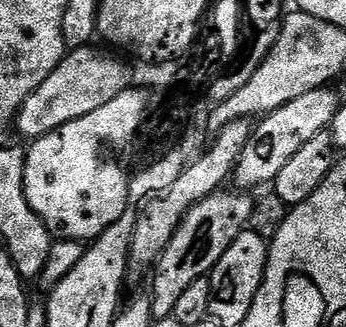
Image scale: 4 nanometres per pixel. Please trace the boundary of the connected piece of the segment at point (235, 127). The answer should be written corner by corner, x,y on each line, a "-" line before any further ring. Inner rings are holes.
246,120
230,121
229,124
222,126
218,130
219,138
208,149
206,146
205,151
200,152
199,156
185,167
185,171
181,171
181,176
177,179
177,183
173,183
173,187
152,196
144,204
148,205
139,213
139,222
131,244
130,264
134,268
130,270
129,277
132,282
142,279
143,273
139,269
150,270
158,262
165,247
169,247
177,227
183,221
183,216
197,203
209,199
209,195
220,192
226,186
223,185
226,181
232,180
237,167
237,159
241,159
241,153
245,151
245,145
251,138
252,130
252,126
-
135,265
139,269
135,269

